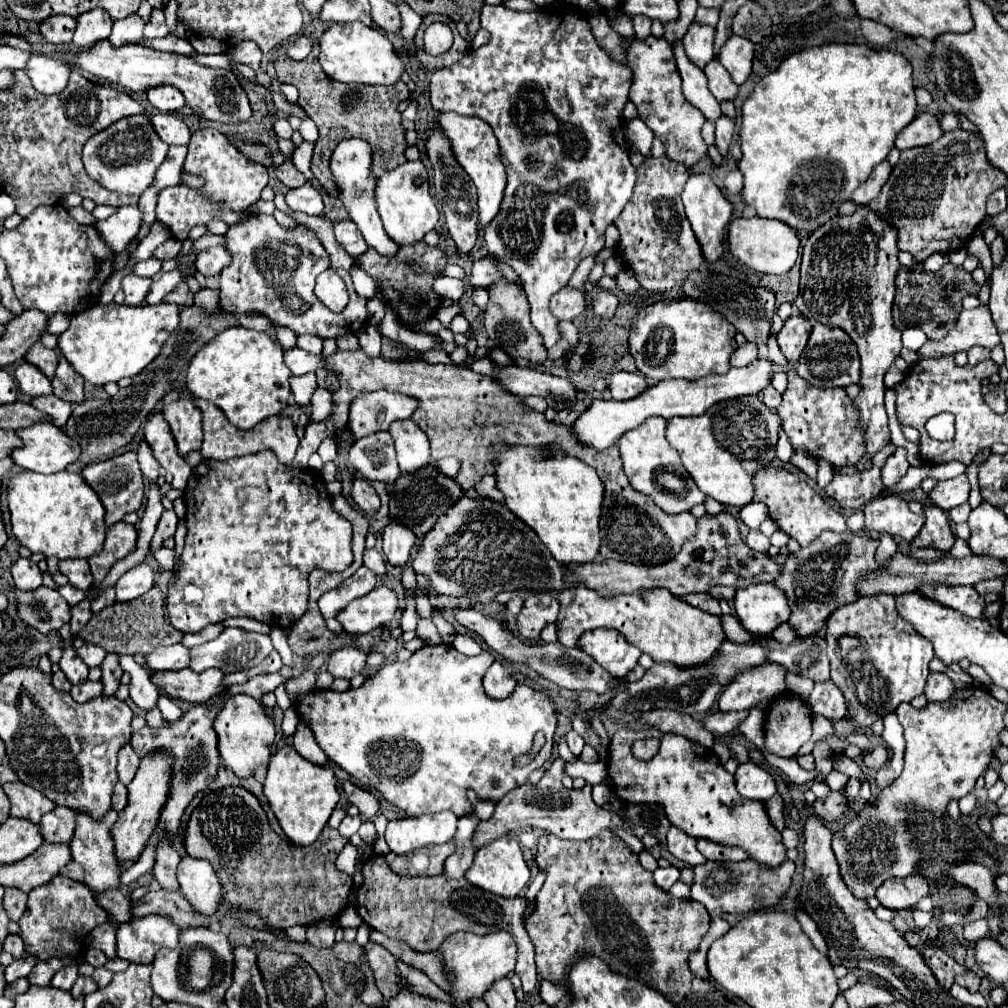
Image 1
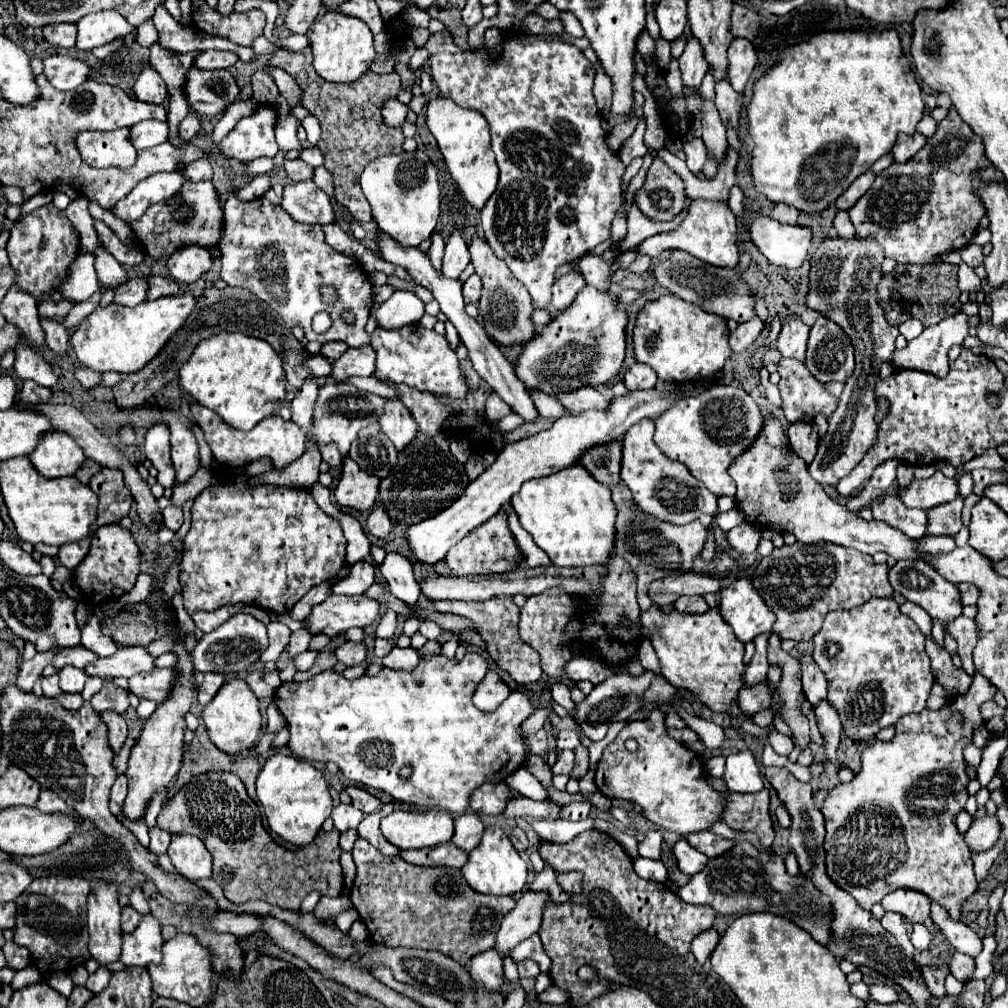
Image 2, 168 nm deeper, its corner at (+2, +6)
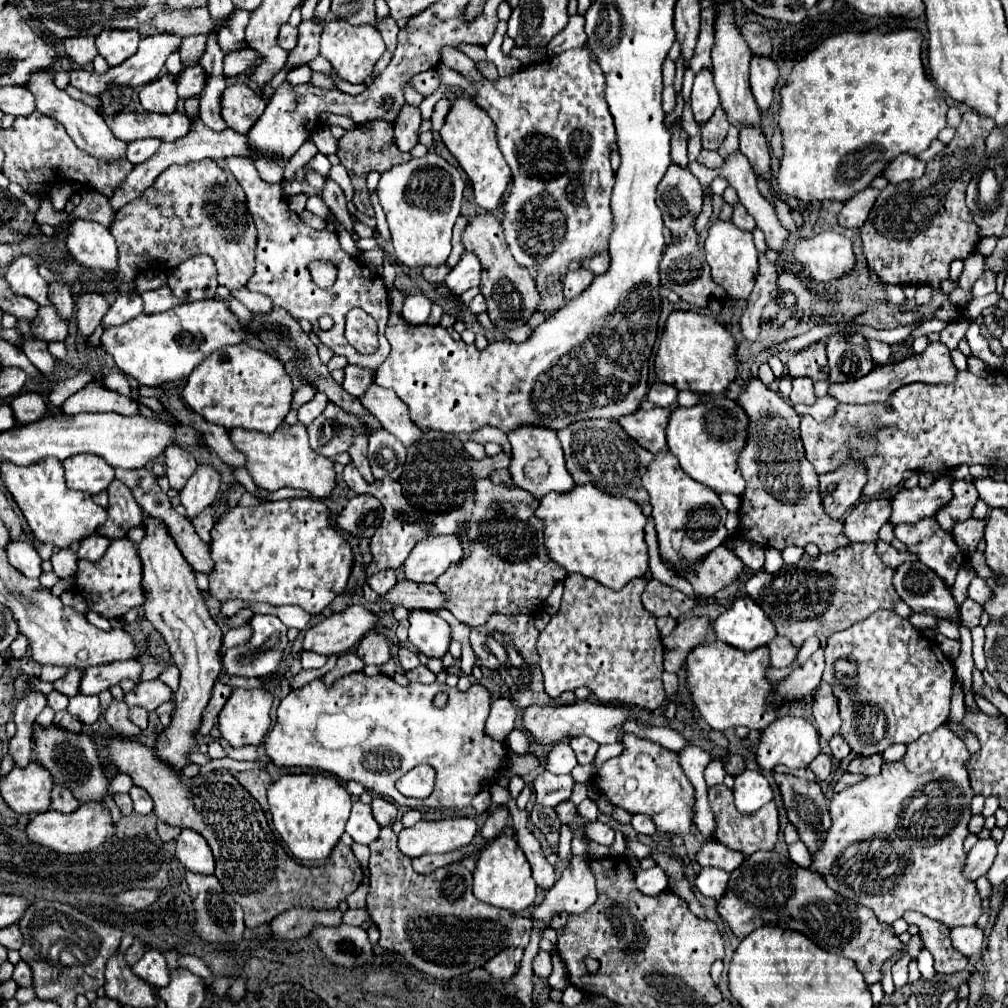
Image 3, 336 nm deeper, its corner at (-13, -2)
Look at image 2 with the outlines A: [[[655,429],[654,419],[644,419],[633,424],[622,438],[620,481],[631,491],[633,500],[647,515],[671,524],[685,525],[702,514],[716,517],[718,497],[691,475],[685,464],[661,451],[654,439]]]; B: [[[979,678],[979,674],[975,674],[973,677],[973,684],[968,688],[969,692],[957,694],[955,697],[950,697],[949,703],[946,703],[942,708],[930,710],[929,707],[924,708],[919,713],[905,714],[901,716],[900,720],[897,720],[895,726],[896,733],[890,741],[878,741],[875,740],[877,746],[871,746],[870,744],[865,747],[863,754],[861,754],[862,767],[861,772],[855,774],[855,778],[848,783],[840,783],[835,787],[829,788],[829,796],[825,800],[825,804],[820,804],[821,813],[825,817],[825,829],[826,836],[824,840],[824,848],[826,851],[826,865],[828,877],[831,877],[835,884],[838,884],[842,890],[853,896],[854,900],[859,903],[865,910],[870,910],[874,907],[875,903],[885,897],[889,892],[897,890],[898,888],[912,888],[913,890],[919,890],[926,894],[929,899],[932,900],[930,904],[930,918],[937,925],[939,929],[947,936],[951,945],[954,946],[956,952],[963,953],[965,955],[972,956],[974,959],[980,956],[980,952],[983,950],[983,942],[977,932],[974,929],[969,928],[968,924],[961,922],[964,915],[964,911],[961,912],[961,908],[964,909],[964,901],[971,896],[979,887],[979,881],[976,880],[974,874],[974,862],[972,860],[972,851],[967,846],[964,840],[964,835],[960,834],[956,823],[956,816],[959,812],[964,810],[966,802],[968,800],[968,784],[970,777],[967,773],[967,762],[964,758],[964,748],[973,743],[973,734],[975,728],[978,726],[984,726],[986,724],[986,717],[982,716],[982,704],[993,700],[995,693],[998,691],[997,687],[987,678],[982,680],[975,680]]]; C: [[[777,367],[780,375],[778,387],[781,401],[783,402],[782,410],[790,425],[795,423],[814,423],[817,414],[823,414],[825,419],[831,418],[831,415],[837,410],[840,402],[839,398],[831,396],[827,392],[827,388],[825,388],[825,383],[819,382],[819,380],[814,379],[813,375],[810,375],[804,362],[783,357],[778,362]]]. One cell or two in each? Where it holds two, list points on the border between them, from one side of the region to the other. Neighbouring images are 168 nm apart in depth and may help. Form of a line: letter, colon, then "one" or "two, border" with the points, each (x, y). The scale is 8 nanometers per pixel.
A: one
B: two, border (932, 901), (936, 901), (953, 919), (960, 921)
C: one

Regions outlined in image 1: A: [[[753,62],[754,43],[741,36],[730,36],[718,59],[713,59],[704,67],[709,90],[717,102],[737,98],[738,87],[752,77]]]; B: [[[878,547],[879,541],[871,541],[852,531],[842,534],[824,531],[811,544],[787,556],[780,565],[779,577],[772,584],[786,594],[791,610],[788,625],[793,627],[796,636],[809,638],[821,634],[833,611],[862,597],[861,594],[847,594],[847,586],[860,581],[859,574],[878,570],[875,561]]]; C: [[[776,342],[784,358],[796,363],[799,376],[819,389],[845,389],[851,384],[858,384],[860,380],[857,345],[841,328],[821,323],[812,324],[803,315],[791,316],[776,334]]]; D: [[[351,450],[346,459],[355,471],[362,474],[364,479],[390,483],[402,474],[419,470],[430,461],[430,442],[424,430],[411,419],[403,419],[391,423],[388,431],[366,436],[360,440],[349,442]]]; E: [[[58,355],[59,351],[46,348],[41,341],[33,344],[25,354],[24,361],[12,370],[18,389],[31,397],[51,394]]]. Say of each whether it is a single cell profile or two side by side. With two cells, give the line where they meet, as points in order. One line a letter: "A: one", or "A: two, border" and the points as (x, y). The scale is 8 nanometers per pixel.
A: two, border (718, 59), (727, 73), (737, 87)
B: one
C: two, border (813, 324), (806, 343), (797, 362)
D: two, border (388, 430), (393, 442), (397, 465), (401, 472)
E: two, border (24, 361), (29, 361), (51, 379)

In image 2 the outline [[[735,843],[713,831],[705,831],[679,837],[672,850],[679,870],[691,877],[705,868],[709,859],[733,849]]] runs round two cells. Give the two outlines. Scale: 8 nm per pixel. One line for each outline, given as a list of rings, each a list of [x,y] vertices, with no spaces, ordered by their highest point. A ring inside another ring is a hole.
[[[713,831],[688,834],[686,840],[690,846],[693,846],[693,848],[696,848],[696,850],[702,852],[705,857],[710,859],[733,849],[736,843],[734,840],[721,837]]]
[[[679,837],[673,845],[673,855],[677,858],[677,866],[681,872],[685,872],[689,877],[705,868],[709,857],[690,846],[686,837]]]

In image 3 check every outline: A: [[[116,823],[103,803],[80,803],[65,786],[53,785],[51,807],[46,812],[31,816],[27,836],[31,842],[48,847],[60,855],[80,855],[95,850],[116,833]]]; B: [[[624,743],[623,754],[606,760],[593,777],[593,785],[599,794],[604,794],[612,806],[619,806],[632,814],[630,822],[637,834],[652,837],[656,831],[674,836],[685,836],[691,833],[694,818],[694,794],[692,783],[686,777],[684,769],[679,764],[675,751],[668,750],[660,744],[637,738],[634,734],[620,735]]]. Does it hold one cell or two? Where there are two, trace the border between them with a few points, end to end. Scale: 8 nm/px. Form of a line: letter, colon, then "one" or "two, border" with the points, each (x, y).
A: two, border (80, 803), (68, 813), (60, 812), (50, 807)
B: two, border (632, 816), (635, 813), (645, 813), (651, 819), (656, 830)

